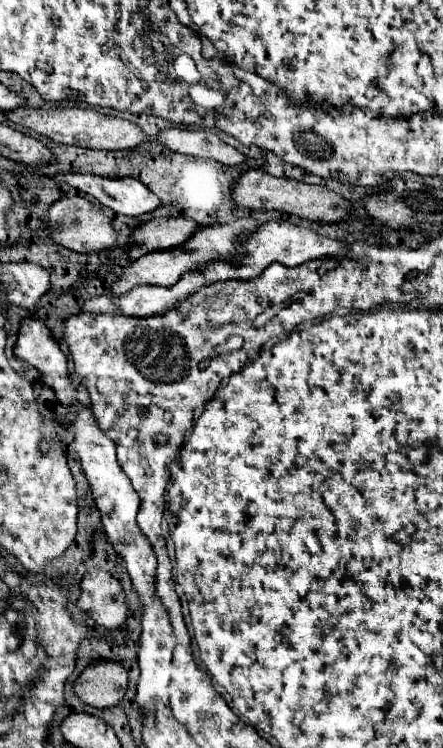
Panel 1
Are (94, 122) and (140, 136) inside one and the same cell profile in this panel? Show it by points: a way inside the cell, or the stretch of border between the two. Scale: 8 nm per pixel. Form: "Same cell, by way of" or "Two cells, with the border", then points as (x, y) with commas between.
Same cell, by way of (112, 128)

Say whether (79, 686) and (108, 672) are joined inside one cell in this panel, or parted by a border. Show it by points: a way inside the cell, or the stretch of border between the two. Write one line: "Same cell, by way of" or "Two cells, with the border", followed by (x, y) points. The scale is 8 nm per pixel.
Same cell, by way of (80, 688)

